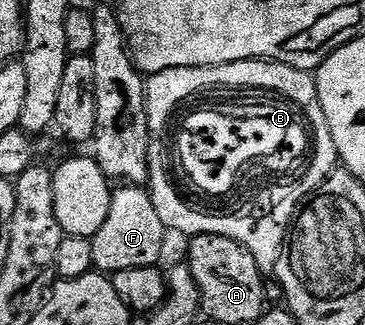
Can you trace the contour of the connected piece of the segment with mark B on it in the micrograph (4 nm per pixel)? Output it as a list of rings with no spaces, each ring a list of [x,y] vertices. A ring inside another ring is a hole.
[[[253,60],[251,62],[231,62],[225,66],[191,66],[190,68],[170,68],[166,72],[158,72],[151,75],[147,79],[146,89],[148,91],[148,181],[146,183],[147,189],[152,196],[152,203],[154,209],[158,212],[158,216],[162,219],[165,231],[172,232],[177,230],[180,234],[188,234],[187,236],[195,236],[197,234],[221,234],[226,236],[230,240],[234,240],[238,244],[242,244],[250,252],[250,256],[254,256],[254,260],[258,264],[261,274],[268,276],[275,271],[278,264],[278,256],[282,256],[282,244],[284,243],[284,237],[288,235],[288,227],[292,225],[292,215],[296,213],[301,202],[308,197],[312,191],[317,190],[321,184],[326,181],[328,175],[332,173],[334,167],[337,165],[338,159],[336,157],[336,149],[334,148],[334,140],[330,136],[330,128],[326,124],[326,116],[322,112],[320,107],[320,101],[318,100],[318,92],[316,91],[315,77],[309,71],[299,70],[293,66],[287,66],[281,62],[269,62],[267,60]],[[214,120],[234,120],[234,122],[258,122],[258,132],[260,134],[252,134],[252,140],[256,136],[256,142],[232,142],[232,144],[220,144],[216,142],[216,138],[212,138],[214,134],[210,132],[210,138],[206,138],[204,146],[206,148],[252,148],[252,154],[250,158],[246,158],[244,162],[240,162],[240,168],[232,168],[232,170],[212,170],[210,174],[216,176],[216,180],[210,180],[212,186],[216,188],[206,188],[206,190],[200,190],[198,186],[202,186],[204,180],[188,180],[186,178],[186,172],[184,168],[176,166],[178,164],[178,152],[176,156],[174,154],[162,154],[162,146],[170,146],[170,138],[180,138],[180,150],[182,150],[182,136],[186,130],[200,130],[200,132],[206,132],[206,130],[214,130]]]

